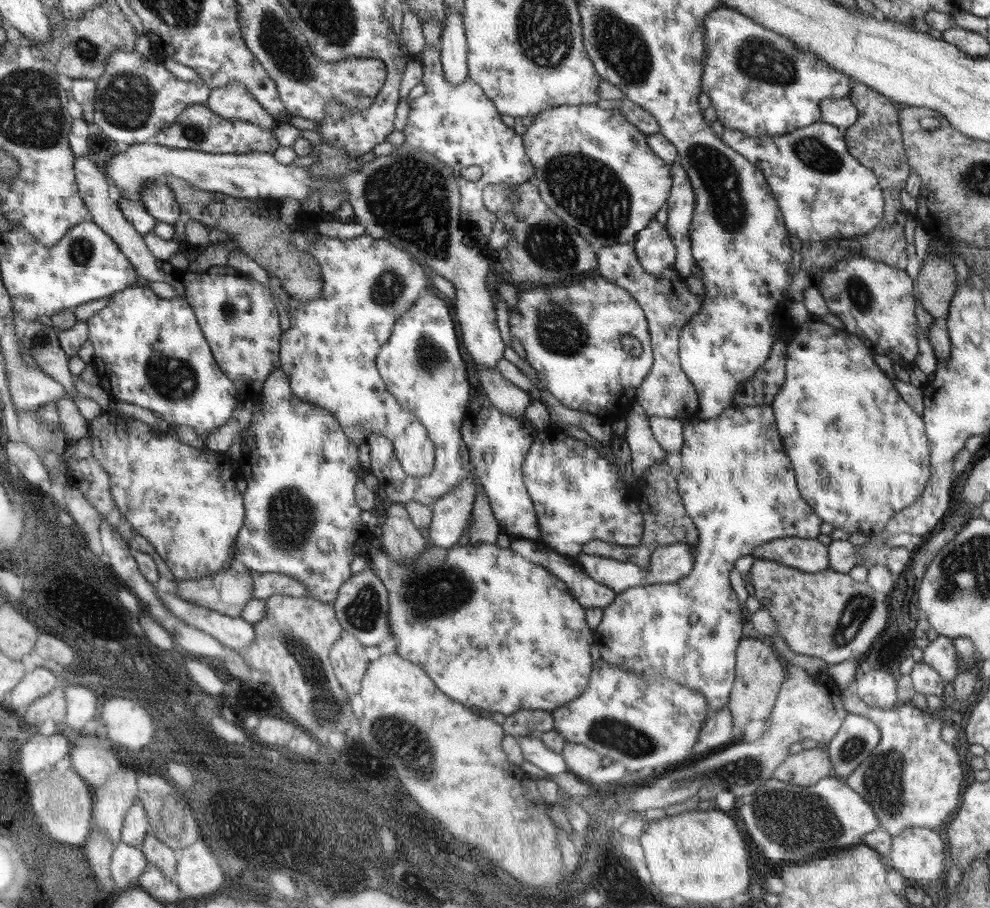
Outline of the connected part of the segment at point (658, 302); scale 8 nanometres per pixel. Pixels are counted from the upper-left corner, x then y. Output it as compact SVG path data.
M613 244L598 250L599 266L595 274L627 289L643 307L650 322L654 362L651 372L640 384L636 401L648 416L663 416L683 422L696 416L699 395L679 360L680 334L691 318L702 308L703 299L687 288L687 283L673 268L662 274L646 272L632 244Z

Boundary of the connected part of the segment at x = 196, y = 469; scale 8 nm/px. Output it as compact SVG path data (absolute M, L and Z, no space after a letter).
M105 411L98 418L89 421L89 431L87 434L90 440L92 440L93 455L98 459L102 468L109 474L109 479L111 480L111 495L115 500L116 506L126 514L127 519L131 521L131 525L135 531L150 542L156 552L158 552L158 555L166 562L166 565L168 565L174 577L176 577L176 580L203 579L204 576L210 576L213 572L230 568L231 562L235 559L236 554L235 540L238 538L238 534L240 530L242 530L246 520L246 509L245 506L242 506L242 494L236 492L236 488L234 488L236 482L234 482L234 478L232 478L234 470L232 470L230 465L231 459L229 456L224 456L223 453L212 454L212 451L198 450L198 448L194 448L194 446L182 444L182 442L176 438L177 434L174 434L172 428L168 431L157 430L156 432L152 432L152 430L146 426L146 423L140 420L129 417L126 422L122 423L116 420L115 415L116 414L110 414L108 411Z

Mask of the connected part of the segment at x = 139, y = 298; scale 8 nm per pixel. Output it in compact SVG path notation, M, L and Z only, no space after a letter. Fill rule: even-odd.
M131 286L108 297L108 306L87 320L88 340L94 347L92 363L98 368L101 387L113 401L152 410L170 426L182 424L205 437L228 424L236 404L243 402L238 385L218 364L202 331L194 307L183 298L160 298L148 287Z

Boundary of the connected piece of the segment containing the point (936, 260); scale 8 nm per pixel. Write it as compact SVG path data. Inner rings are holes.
M929 252L915 284L920 304L935 319L945 319L948 316L958 279L954 267L945 257L936 257L936 253Z

